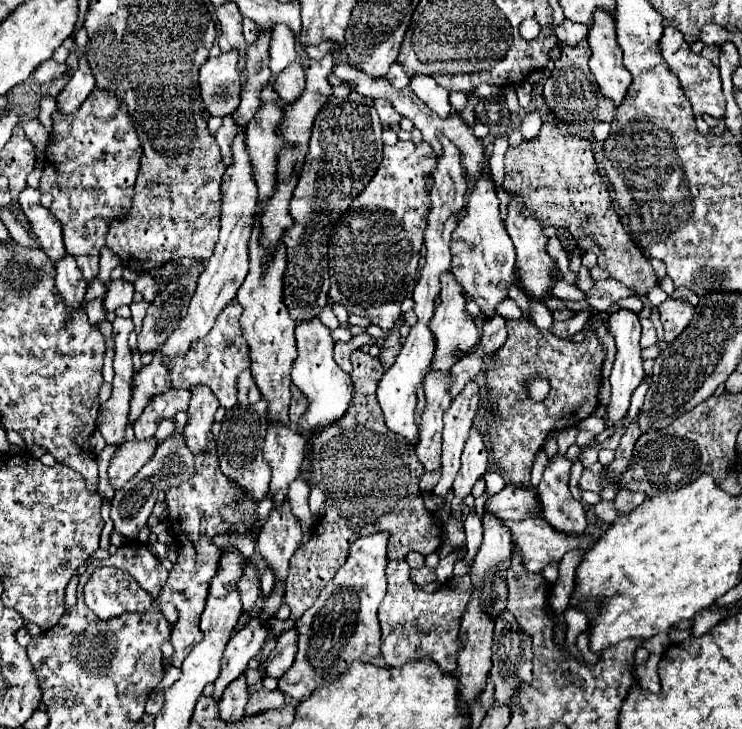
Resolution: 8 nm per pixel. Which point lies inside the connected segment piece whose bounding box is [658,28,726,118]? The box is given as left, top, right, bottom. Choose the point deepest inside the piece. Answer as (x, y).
(700, 80)

